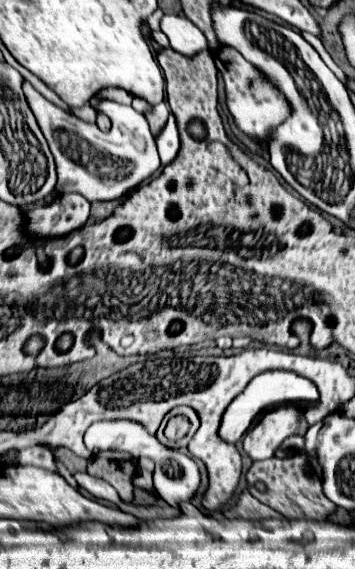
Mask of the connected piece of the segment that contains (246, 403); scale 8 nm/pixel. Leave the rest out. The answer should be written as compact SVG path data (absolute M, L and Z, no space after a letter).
M264 371L262 375L256 375L250 381L250 385L246 385L246 389L226 407L226 411L222 415L218 435L226 443L236 443L246 433L252 419L260 411L266 411L268 407L282 405L282 403L314 403L314 401L318 401L318 391L308 379L304 379L304 377L296 375L296 373L290 373L290 371Z

